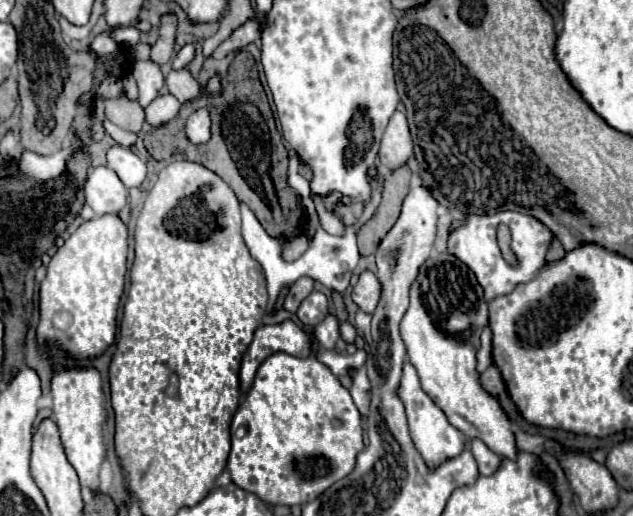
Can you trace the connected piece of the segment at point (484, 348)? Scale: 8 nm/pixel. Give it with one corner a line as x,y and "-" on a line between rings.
485,326
485,328
483,328
483,334
481,334
481,348
479,348
479,352
477,352
477,372
479,372
479,374
491,364
491,340
493,340
491,328

